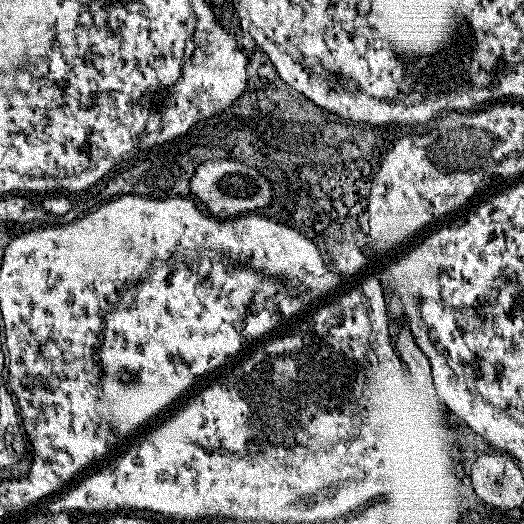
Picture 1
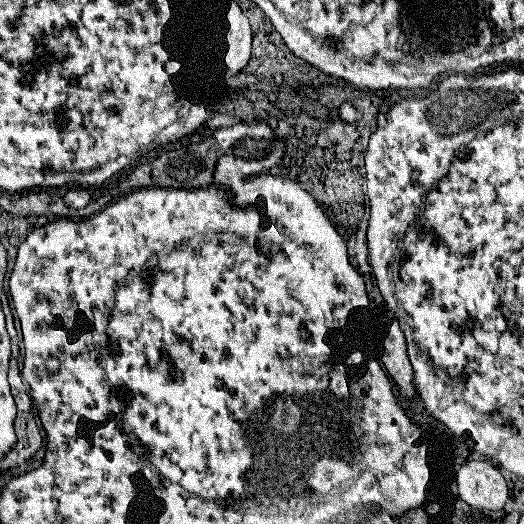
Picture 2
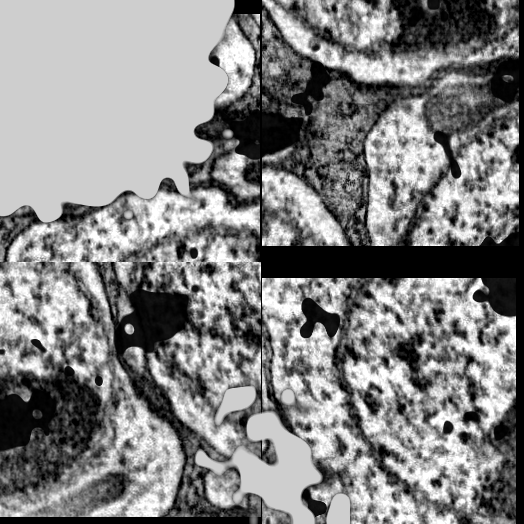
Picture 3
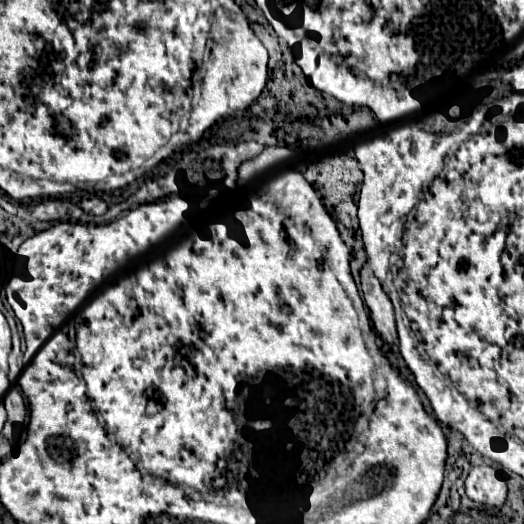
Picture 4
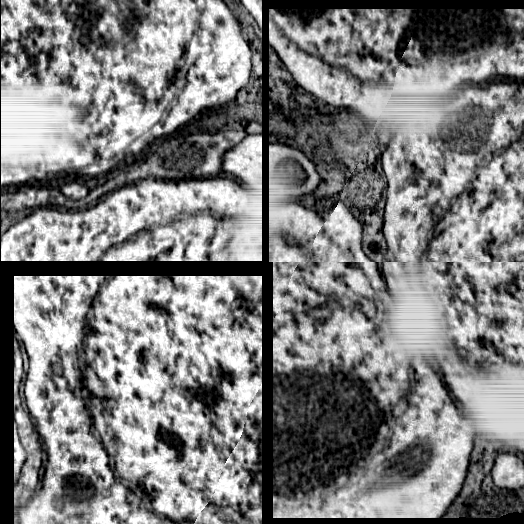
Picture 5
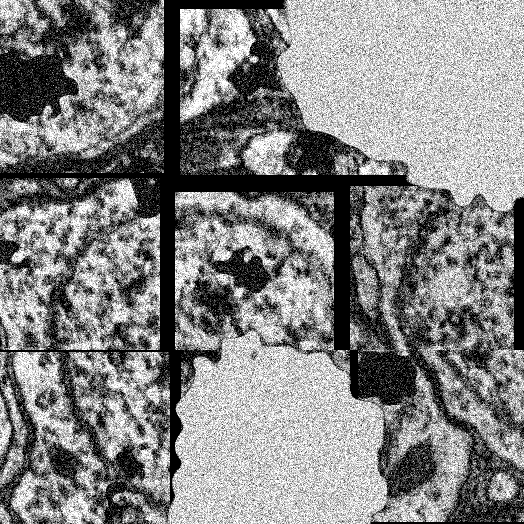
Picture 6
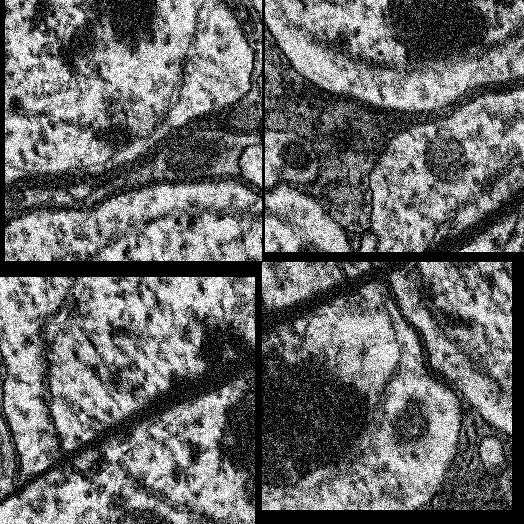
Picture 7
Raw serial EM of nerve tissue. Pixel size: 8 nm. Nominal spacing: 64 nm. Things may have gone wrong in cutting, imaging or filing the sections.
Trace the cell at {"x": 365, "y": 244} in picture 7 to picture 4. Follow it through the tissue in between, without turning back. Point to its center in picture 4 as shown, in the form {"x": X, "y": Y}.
{"x": 382, "y": 311}

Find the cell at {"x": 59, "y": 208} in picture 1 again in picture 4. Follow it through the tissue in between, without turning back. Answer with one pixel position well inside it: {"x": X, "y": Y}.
{"x": 92, "y": 206}

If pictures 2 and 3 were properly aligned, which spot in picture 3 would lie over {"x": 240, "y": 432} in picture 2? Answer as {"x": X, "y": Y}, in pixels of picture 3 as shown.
{"x": 487, "y": 436}

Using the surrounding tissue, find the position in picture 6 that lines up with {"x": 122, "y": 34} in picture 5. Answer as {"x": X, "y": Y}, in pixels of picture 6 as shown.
{"x": 116, "y": 21}

